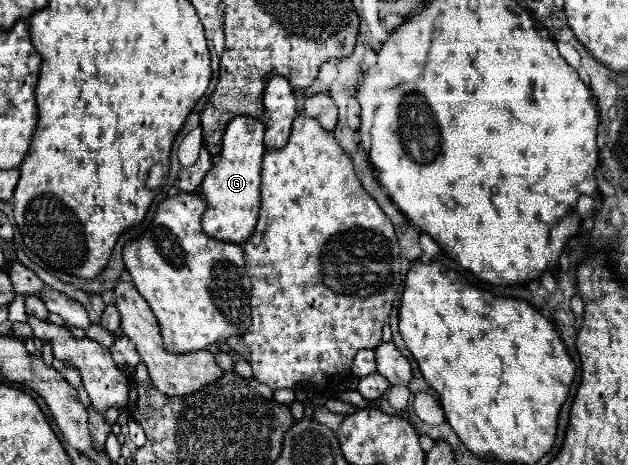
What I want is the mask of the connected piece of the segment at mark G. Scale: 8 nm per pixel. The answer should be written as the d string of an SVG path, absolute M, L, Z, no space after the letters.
M235 117L223 135L221 155L215 159L209 175L205 175L201 185L201 195L207 201L207 211L203 215L203 231L219 241L243 245L255 229L259 219L259 187L261 187L261 161L265 153L263 145L265 125L253 117Z

